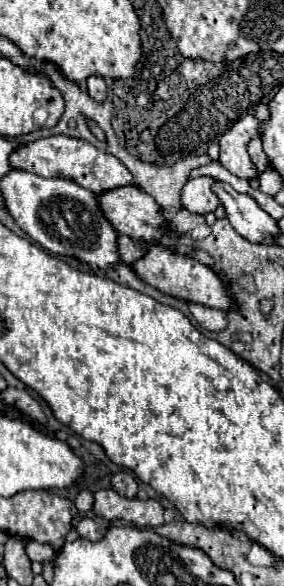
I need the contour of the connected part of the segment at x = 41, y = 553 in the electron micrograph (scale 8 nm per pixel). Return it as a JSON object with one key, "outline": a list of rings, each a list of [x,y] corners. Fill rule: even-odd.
{"outline":[[[29,542],[27,546],[25,546],[25,550],[27,550],[27,554],[29,554],[29,558],[33,560],[33,562],[51,562],[53,560],[53,556],[55,556],[55,550],[49,546],[49,544],[39,544],[39,542]]]}

